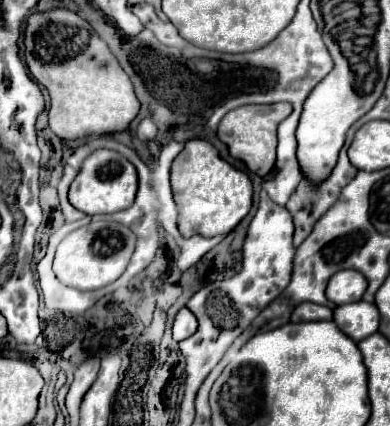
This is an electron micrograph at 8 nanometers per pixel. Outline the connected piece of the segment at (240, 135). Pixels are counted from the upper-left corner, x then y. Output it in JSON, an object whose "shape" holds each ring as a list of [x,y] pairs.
{"shape":[[[273,103],[273,105],[243,105],[239,109],[229,111],[217,129],[217,137],[229,147],[231,157],[241,159],[249,171],[265,177],[275,167],[275,147],[277,147],[277,125],[289,117],[293,107],[289,103]]]}

